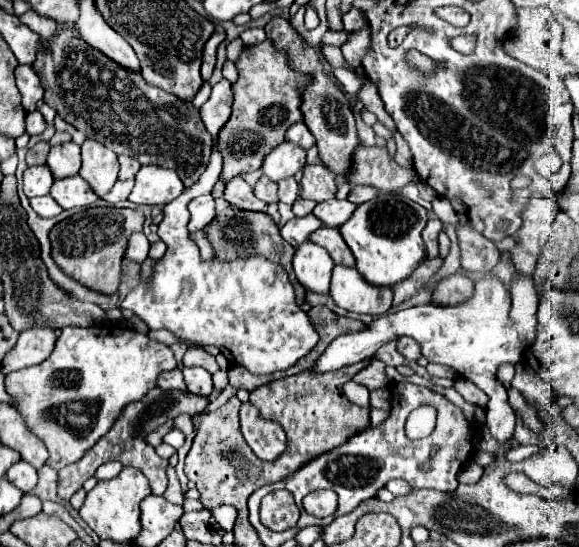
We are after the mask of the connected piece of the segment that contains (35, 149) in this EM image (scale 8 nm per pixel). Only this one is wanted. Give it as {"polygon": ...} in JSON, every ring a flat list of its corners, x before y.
{"polygon":[[46,141,38,142,36,146,32,146,32,148,28,150,28,156,26,156,26,162,28,162,28,166,46,164,50,147,50,144,48,144]]}

